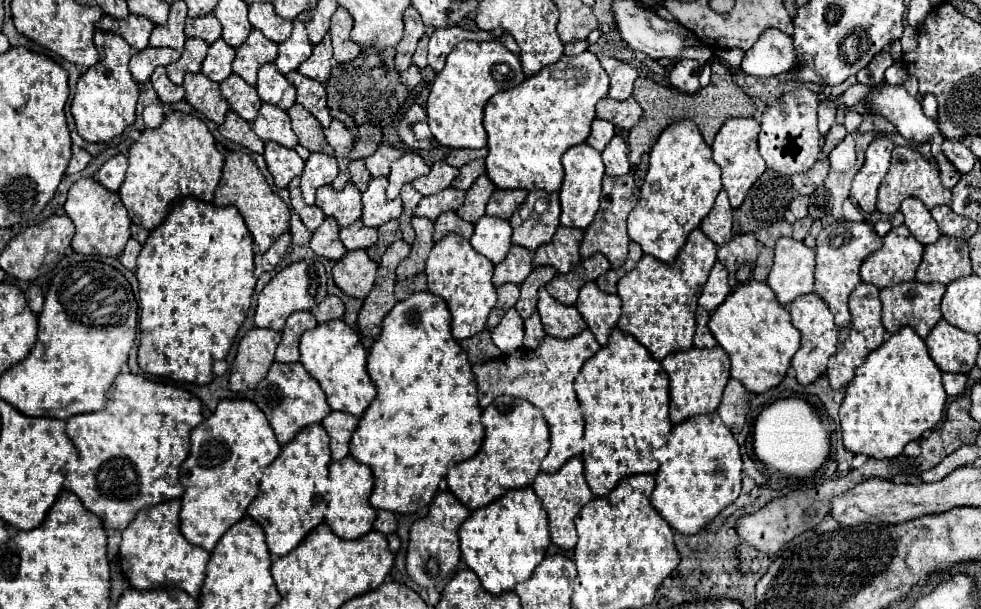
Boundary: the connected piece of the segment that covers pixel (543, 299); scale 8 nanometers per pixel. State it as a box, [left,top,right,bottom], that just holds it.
[538,288,586,340]

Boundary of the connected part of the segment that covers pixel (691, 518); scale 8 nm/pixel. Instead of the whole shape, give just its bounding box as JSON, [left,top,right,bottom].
[650,412,742,534]

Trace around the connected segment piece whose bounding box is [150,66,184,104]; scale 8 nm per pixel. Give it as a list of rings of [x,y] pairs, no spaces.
[[[158,66],[158,68],[154,70],[150,82],[154,84],[154,90],[158,92],[158,98],[160,98],[162,102],[174,104],[174,102],[184,100],[184,88],[182,88],[182,86],[176,86],[176,84],[172,84],[172,82],[168,80],[164,66]]]

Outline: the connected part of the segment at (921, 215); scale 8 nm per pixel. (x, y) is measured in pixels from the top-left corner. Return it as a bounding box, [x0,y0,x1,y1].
[900,198,940,244]

